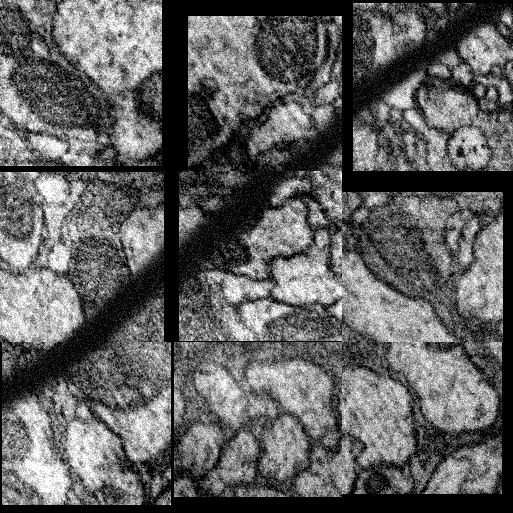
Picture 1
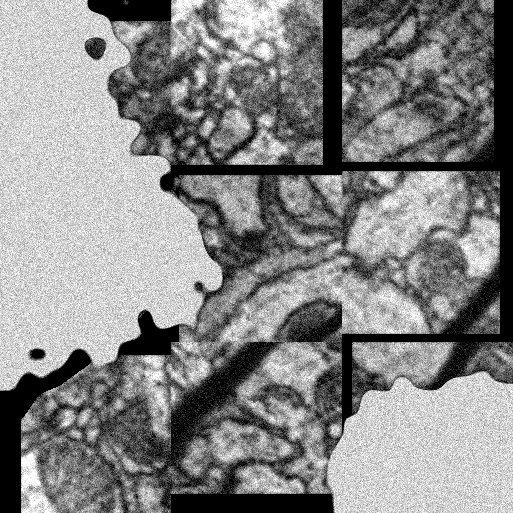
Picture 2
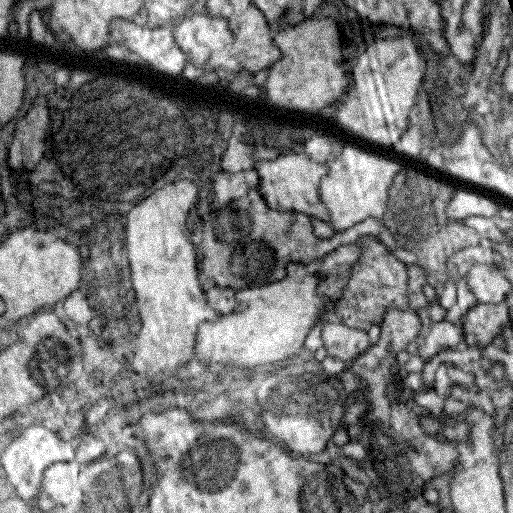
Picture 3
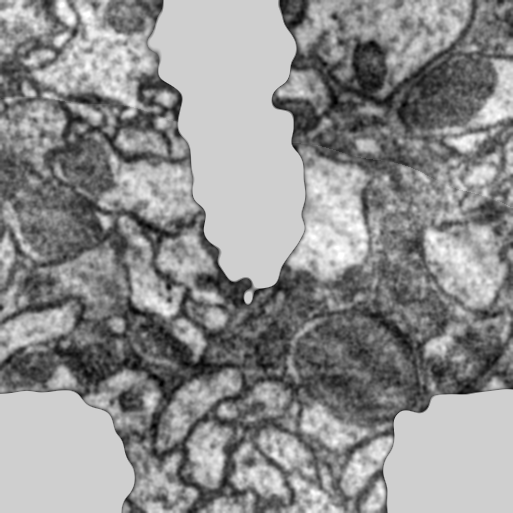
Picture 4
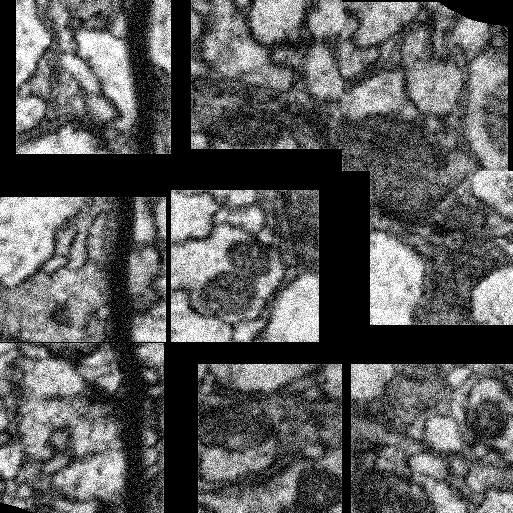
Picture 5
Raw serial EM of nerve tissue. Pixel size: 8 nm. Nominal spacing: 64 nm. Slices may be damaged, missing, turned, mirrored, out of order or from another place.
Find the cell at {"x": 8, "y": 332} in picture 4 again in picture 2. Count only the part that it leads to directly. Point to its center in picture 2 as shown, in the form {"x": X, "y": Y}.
{"x": 257, "y": 321}

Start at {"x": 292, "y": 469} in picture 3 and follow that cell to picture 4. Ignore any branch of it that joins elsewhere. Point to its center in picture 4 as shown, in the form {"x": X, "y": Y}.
{"x": 374, "y": 0}

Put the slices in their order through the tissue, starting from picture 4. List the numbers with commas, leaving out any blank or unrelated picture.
4, 2, 5, 1, 3

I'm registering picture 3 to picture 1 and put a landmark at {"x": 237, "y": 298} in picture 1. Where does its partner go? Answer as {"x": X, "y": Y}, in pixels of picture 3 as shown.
{"x": 233, "y": 174}

